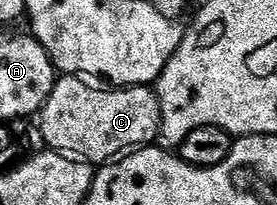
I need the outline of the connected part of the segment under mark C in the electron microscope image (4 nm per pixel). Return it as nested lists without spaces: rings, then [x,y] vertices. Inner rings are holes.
[[[59,76],[48,101],[38,114],[41,135],[49,150],[69,154],[92,165],[105,165],[131,149],[153,144],[159,140],[162,130],[162,106],[158,94],[151,86],[132,88],[98,89],[88,85],[81,76]]]

